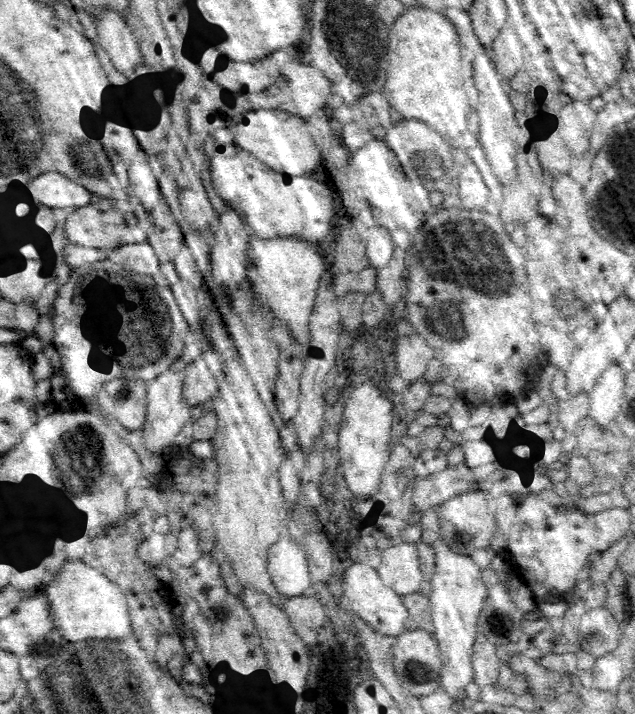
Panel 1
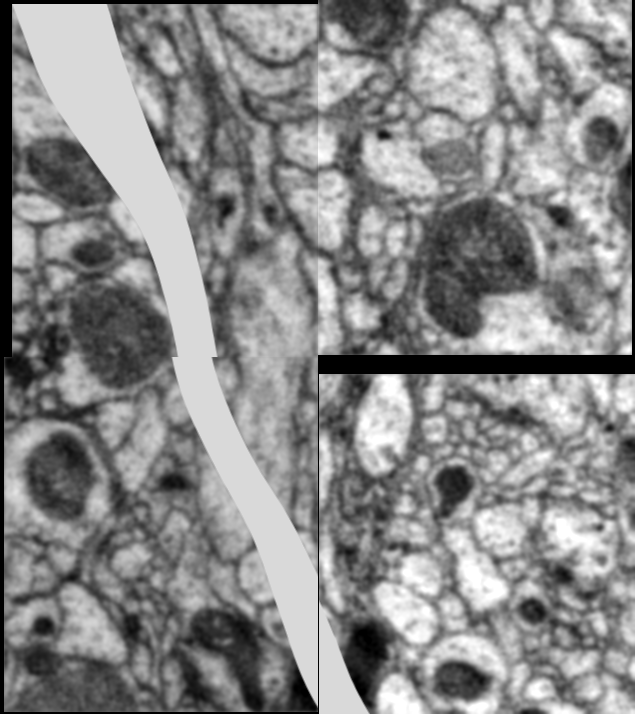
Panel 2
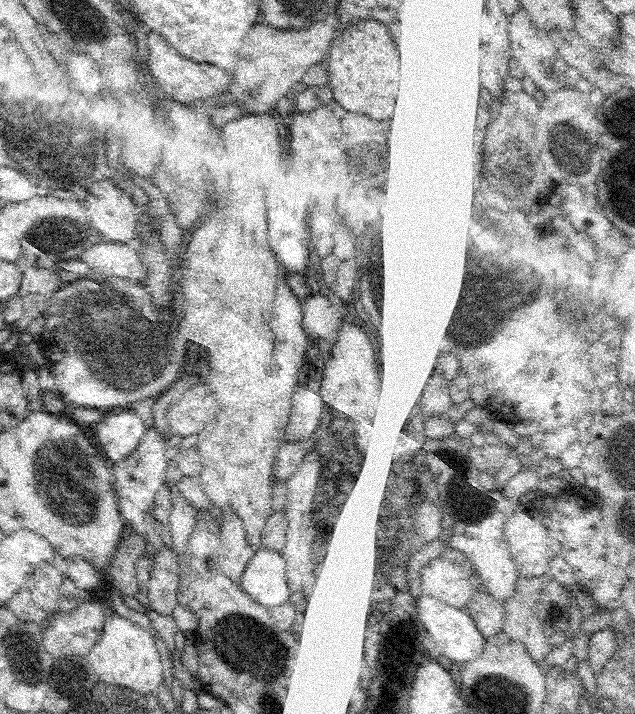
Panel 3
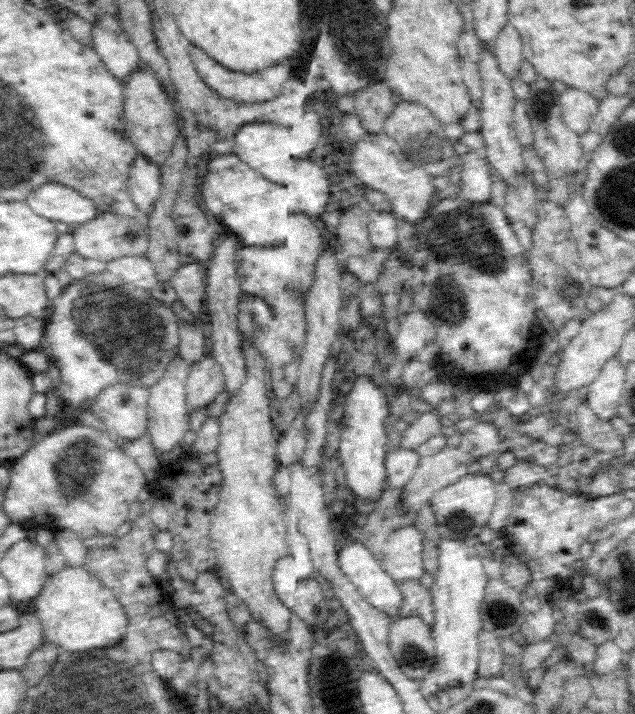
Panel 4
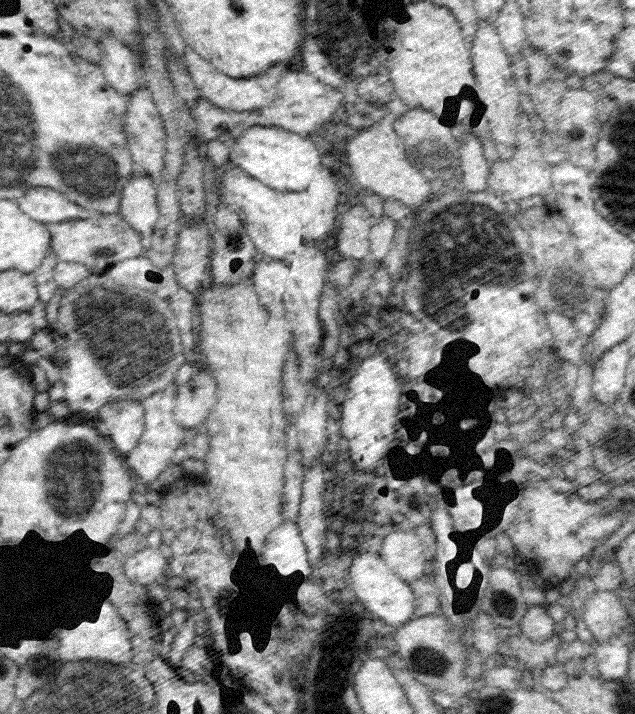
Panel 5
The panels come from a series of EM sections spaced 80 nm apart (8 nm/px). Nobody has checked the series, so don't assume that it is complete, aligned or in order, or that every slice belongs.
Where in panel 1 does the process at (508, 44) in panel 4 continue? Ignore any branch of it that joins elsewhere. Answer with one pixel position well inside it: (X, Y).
(508, 54)

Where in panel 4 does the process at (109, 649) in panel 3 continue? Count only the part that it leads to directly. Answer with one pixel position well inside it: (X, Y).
(79, 614)

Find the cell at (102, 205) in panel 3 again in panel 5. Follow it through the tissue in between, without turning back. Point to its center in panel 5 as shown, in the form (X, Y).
(139, 207)

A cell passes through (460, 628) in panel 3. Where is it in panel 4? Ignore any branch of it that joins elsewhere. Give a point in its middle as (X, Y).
(373, 584)

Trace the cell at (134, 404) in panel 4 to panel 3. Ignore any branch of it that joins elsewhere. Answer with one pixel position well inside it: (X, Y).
(119, 434)

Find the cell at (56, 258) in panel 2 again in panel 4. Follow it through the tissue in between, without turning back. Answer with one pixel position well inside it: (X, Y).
(109, 237)

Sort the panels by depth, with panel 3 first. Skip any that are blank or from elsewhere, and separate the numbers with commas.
3, 2, 5, 1, 4

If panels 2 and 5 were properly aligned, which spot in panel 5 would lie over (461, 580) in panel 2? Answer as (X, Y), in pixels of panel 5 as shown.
(439, 562)

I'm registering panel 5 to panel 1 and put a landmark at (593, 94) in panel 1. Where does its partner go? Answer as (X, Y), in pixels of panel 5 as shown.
(597, 81)

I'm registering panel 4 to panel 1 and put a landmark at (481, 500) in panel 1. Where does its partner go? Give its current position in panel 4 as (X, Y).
(481, 485)

